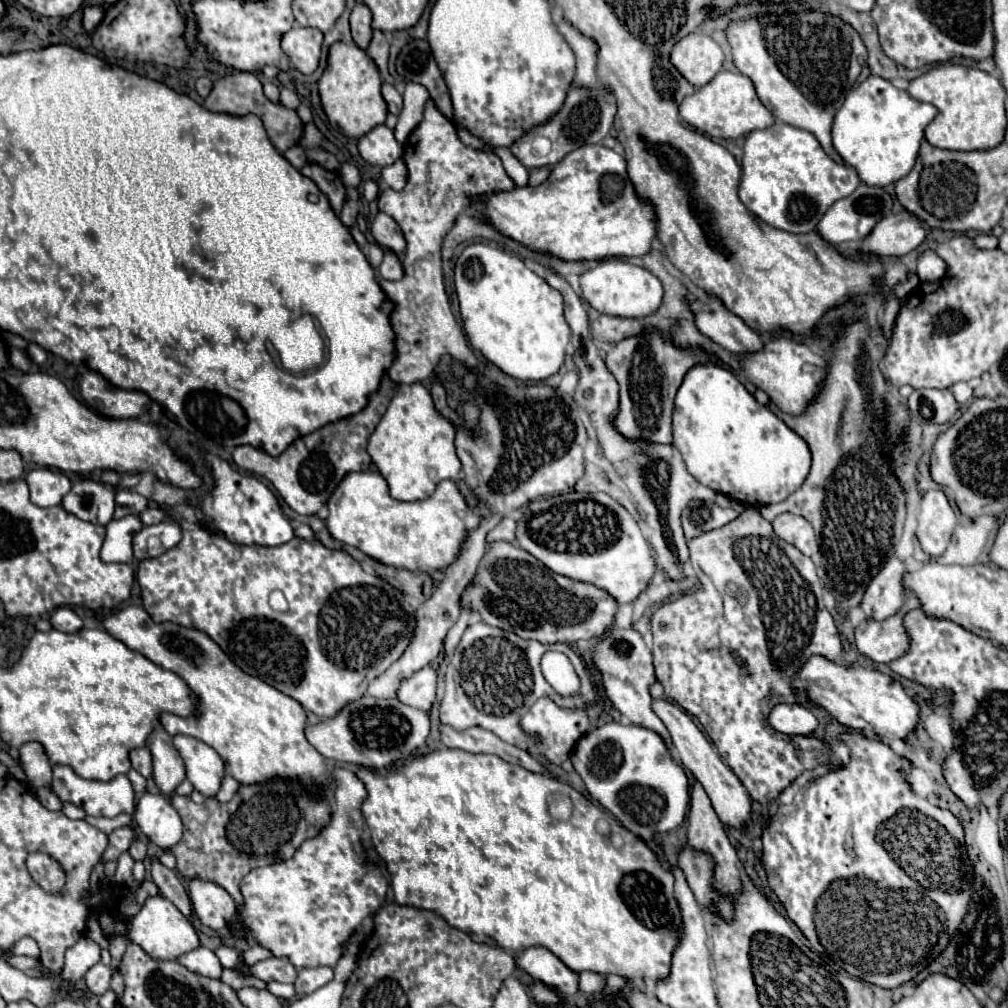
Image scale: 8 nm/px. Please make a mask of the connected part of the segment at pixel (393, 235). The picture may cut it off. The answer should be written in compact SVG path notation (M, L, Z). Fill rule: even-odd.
M378 213L372 223L372 235L380 247L394 251L396 255L406 251L406 239L398 227L398 223L384 213Z

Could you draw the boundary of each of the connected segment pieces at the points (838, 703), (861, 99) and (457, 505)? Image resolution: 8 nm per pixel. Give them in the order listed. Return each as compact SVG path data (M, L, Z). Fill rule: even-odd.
M812 655L792 679L794 691L804 691L808 701L828 711L838 723L848 729L874 733L878 737L904 739L918 723L918 705L906 695L902 685L876 669L866 669L856 663L834 663L822 655Z
M870 75L850 91L836 113L832 125L834 149L844 163L856 169L858 177L870 187L886 187L904 177L916 163L926 125L936 117L936 107L916 101L908 91L896 89L890 81Z
M362 471L362 473L346 475L344 483L340 483L340 487L336 487L336 491L332 493L332 499L328 501L328 511L330 515L326 519L326 527L334 539L346 545L358 547L368 557L378 559L386 565L394 565L394 567L408 569L408 571L426 571L426 573L446 569L450 563L454 563L456 557L460 555L460 549L468 533L480 527L480 521L484 519L484 515L468 507L458 485L450 479L440 481L436 491L426 501L404 503L404 501L396 501L390 497L386 479L376 471Z

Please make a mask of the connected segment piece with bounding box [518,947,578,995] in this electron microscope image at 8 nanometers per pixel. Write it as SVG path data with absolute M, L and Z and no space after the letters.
M544 947L524 949L518 959L518 967L524 969L532 979L554 987L564 995L574 995L578 991L578 973L570 971L554 953Z

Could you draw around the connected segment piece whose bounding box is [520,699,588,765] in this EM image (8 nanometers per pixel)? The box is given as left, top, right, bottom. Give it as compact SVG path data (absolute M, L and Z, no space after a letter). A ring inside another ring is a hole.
M538 699L530 711L522 717L520 725L524 727L526 733L530 735L540 735L542 741L538 743L540 753L550 759L552 763L560 765L564 759L568 759L572 747L576 745L576 741L588 731L588 715L584 709L576 709L576 711L568 711L568 709L560 709L556 703L552 703L550 699Z

